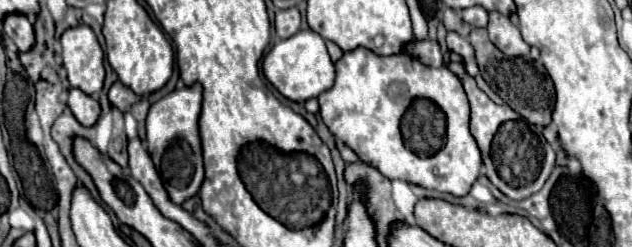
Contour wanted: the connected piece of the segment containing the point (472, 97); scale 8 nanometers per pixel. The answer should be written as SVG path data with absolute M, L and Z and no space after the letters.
M451 63L451 67L449 67L455 75L459 75L461 79L463 79L463 87L465 87L465 93L467 93L467 97L469 97L469 103L471 103L471 135L475 137L475 141L477 141L477 145L479 145L479 149L481 151L482 162L485 169L485 175L491 179L491 183L501 191L501 193L505 193L509 199L515 199L515 201L519 201L519 199L525 199L525 197L529 197L529 195L533 195L535 191L539 191L544 183L546 182L541 175L533 175L533 183L523 183L523 185L517 185L517 187L511 187L511 185L507 185L499 175L497 175L497 171L495 171L495 167L491 157L491 143L493 141L493 135L497 133L497 129L499 129L499 125L501 123L505 123L505 121L511 121L511 119L517 119L519 115L511 109L511 107L507 107L507 105L495 105L479 87L477 87L477 83L475 83L475 79L473 77L469 77L467 73L465 73L465 67L461 65L461 63Z

